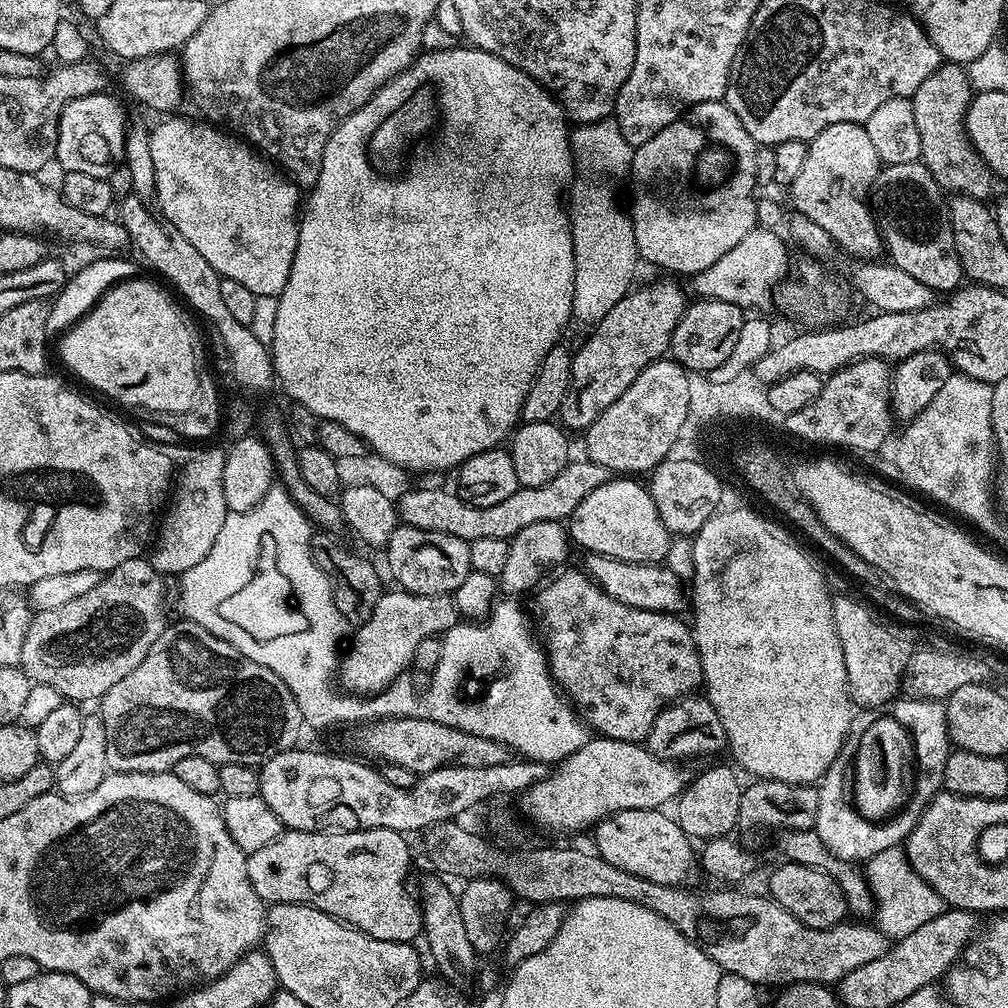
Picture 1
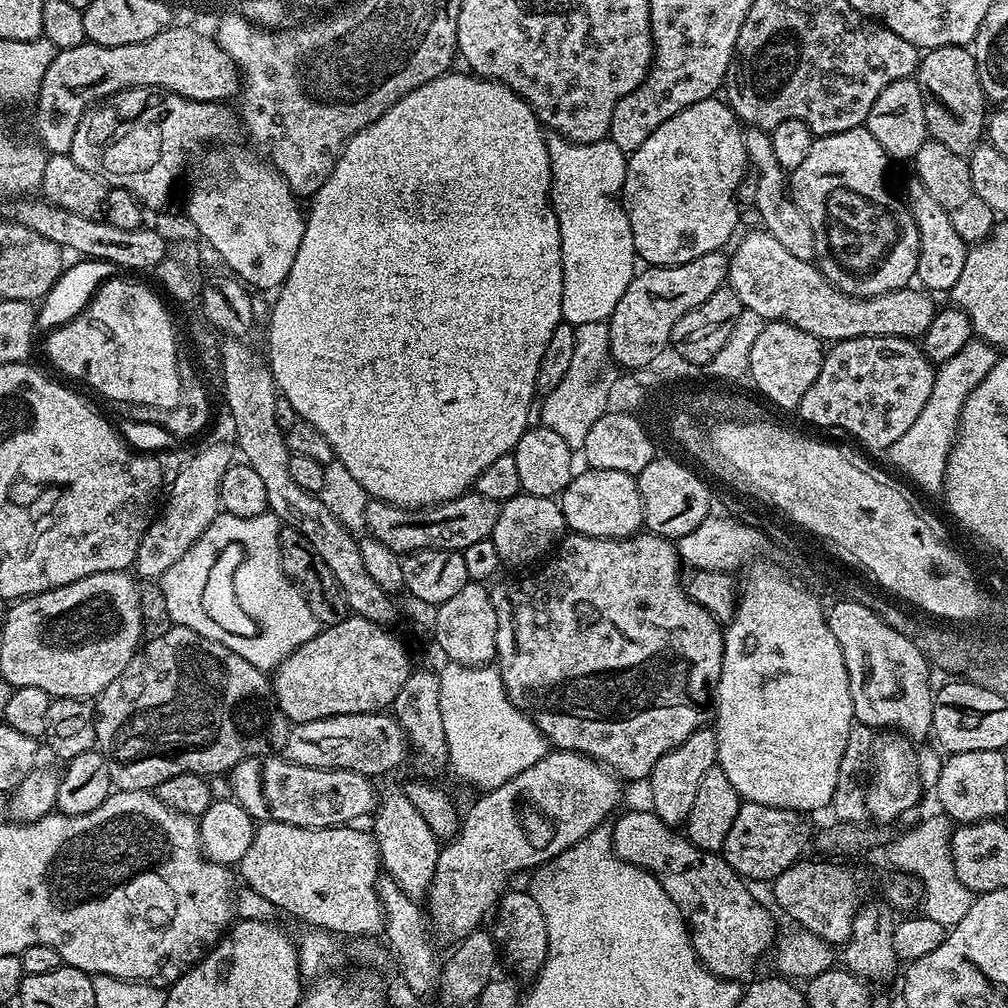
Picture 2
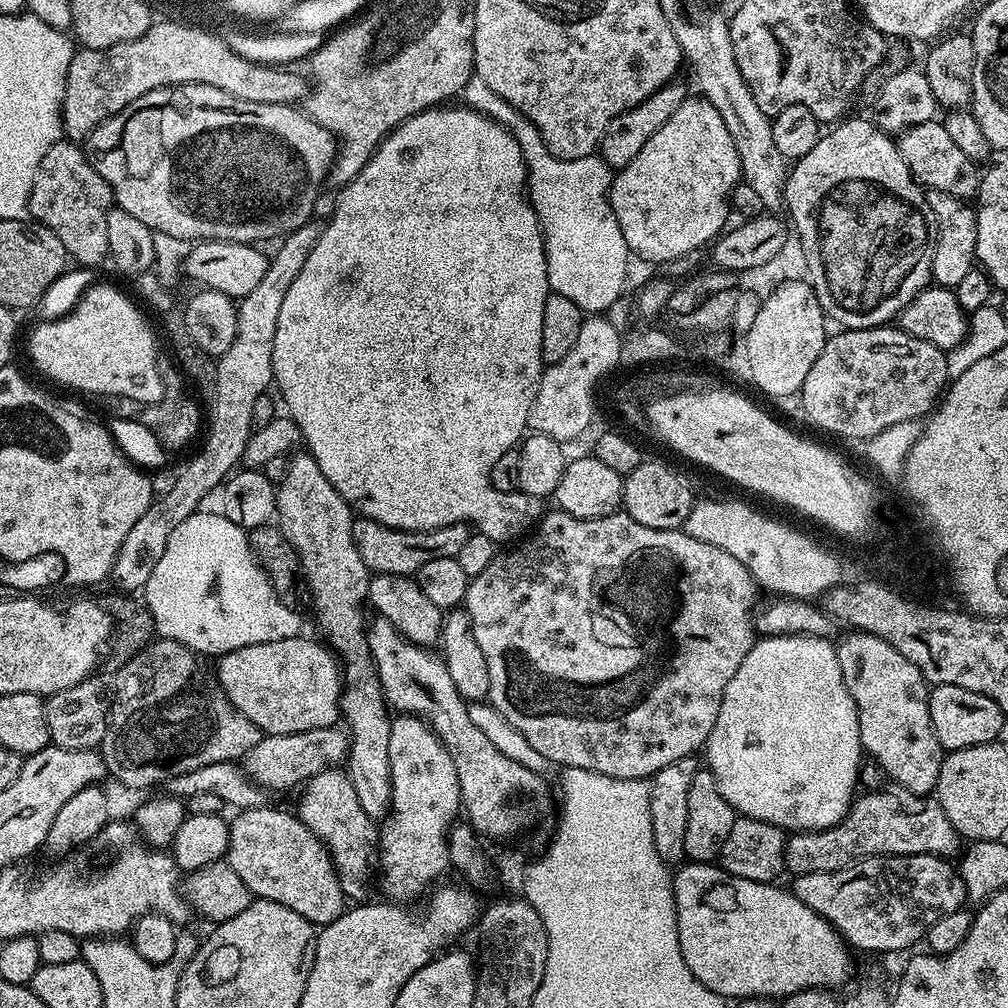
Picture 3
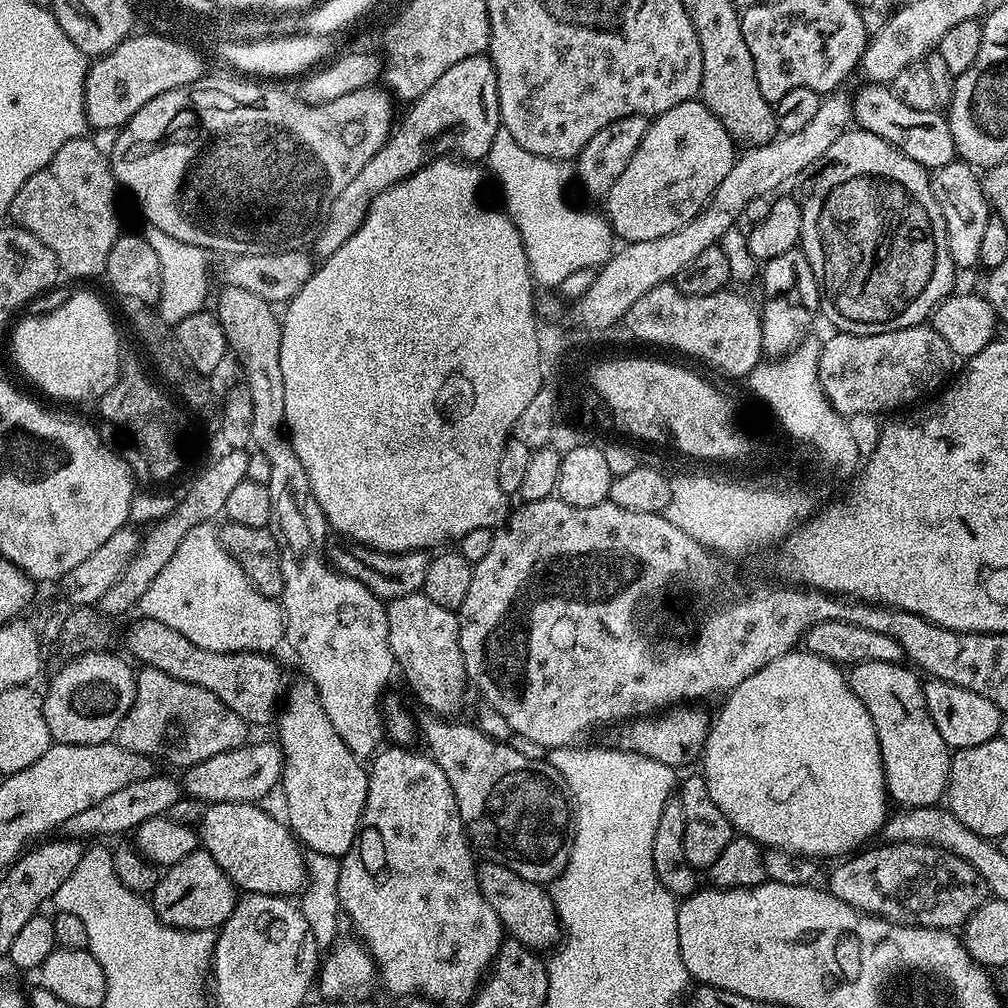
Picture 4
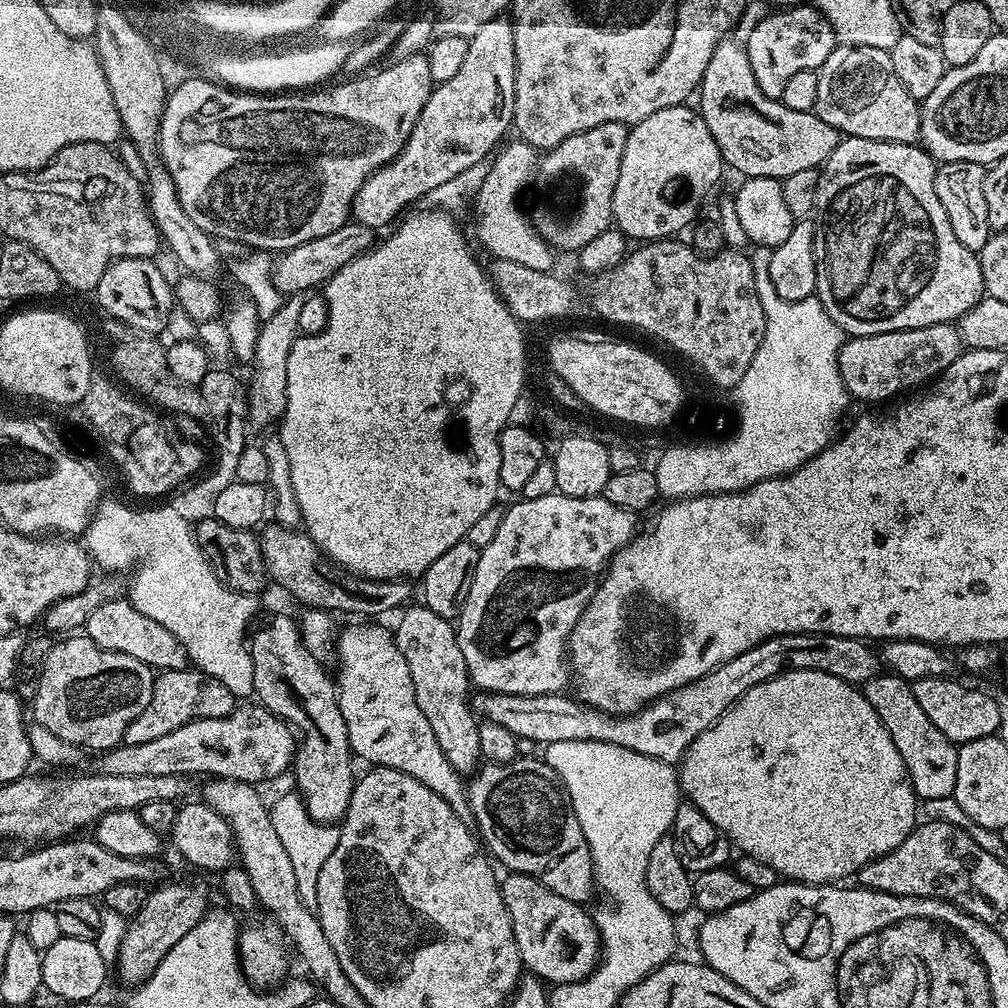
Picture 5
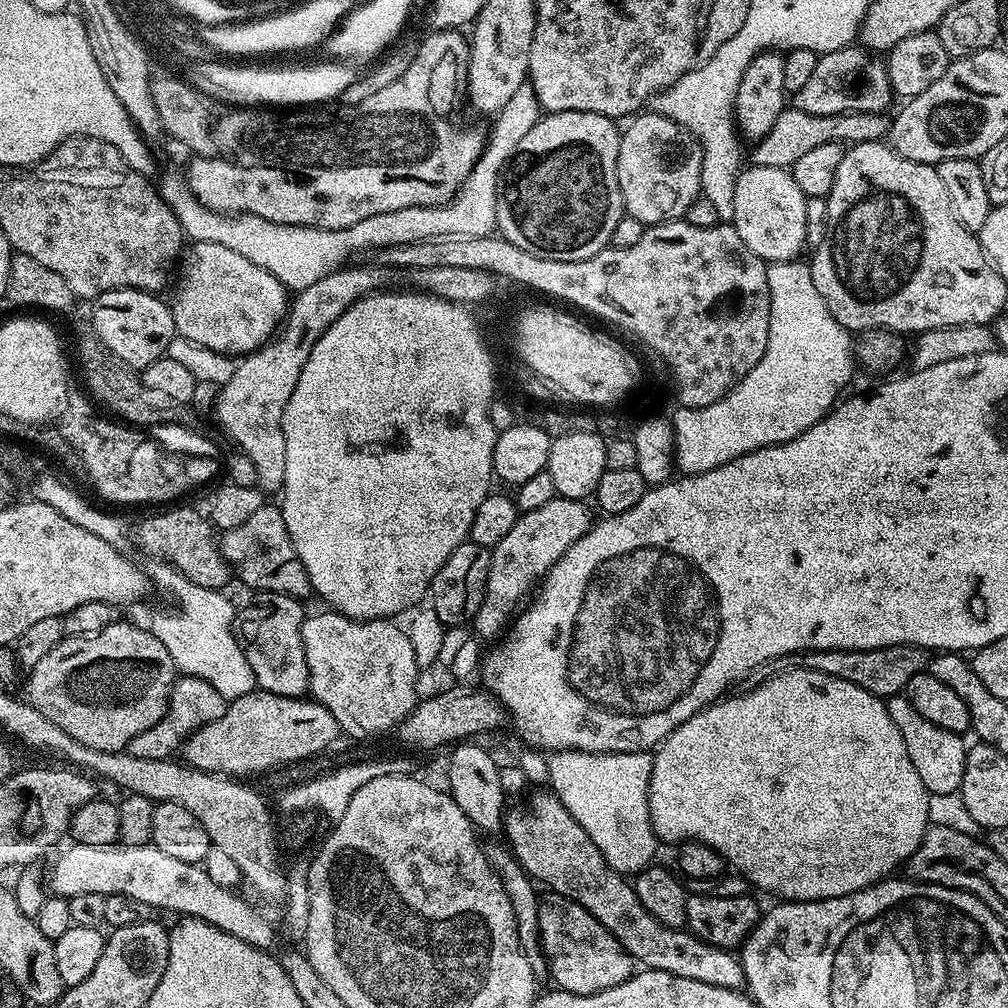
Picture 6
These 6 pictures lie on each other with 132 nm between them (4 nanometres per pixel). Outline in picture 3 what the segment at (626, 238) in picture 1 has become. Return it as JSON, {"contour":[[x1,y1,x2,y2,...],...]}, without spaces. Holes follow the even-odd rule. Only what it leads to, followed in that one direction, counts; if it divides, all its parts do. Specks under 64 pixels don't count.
{"contour":[[473,74,468,79,462,100,467,107,484,113,507,128,518,142,518,150,522,150,524,164,528,167,528,203,536,211,544,234,549,289,562,294,562,298,570,298,570,302,585,314,607,313,611,304,625,295,624,279,628,276,630,261,626,238,622,238,622,226,618,226,618,218,608,200,613,169,599,154,573,160,550,154,538,128,514,110,506,98,494,94,483,78]]}

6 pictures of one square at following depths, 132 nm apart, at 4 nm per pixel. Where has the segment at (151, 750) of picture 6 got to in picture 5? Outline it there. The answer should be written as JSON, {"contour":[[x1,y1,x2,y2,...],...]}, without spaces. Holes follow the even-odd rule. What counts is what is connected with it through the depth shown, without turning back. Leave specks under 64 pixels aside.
{"contour":[[191,667,182,670,160,672,152,681,150,703,146,710,126,726,123,743,141,744,151,742,154,738,163,738,178,726,186,726,186,722,194,722,202,718,222,718,229,716,238,707,238,697,230,694,218,678,210,678,205,672,193,670]]}

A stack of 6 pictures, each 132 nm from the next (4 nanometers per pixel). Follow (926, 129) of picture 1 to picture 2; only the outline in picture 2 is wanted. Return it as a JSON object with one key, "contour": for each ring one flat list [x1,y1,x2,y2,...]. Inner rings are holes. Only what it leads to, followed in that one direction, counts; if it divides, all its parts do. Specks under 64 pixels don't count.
{"contour":[[964,46,929,48,921,55,920,66,914,78,922,90,929,137,954,152,971,152,981,143,986,132,986,97,971,51]]}

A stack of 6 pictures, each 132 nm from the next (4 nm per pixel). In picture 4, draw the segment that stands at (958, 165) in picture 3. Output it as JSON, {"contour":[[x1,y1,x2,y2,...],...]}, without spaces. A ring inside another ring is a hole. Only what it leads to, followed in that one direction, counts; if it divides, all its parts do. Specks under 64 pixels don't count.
{"contour":[[869,83,867,87,860,97,852,100,852,115,863,131,878,134,878,138,890,142,902,150,902,154,914,158,914,162,929,170,941,168,957,159,954,134,950,134,947,119,939,111,914,110,906,106,906,102,902,102,888,84]]}

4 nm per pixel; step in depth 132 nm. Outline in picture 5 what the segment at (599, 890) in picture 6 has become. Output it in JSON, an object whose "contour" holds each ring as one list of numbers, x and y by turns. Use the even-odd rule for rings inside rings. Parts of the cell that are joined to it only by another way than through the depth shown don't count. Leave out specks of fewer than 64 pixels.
{"contour":[[517,758,508,764,485,763,467,781,470,810,476,819,475,831,497,865,505,864,508,872,533,876,542,886,550,886,554,894,562,894,562,898,570,898,575,904,587,905,594,893,594,865,588,839,582,834,582,826,574,814,562,778,558,778,555,768,543,759,536,759]]}

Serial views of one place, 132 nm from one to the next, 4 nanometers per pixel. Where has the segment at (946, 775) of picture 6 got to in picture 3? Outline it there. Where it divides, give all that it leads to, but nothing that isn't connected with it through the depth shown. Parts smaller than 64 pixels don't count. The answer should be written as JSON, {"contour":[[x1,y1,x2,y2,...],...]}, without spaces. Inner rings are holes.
{"contour":[[852,630,847,634,849,636,841,644,837,643,835,649,846,690,850,690,850,698,854,698,854,706,858,710,861,749,873,756,871,759,875,766,887,779,889,776,896,783,893,785,914,796,929,795,938,782,938,774,946,755,946,749,938,742,934,726,930,722,929,685,918,666,914,666,910,658,898,654,898,650,890,646,890,642,882,642,882,638,859,630]]}

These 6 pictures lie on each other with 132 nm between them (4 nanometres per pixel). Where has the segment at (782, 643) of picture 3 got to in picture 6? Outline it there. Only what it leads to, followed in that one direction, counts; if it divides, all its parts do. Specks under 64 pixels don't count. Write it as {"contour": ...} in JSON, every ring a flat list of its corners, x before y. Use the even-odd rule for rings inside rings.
{"contour":[[789,668,769,677,753,692,744,692,741,696,729,695,696,712,686,722,679,724,655,749,650,782,646,786,653,837,673,846,699,840,701,844,718,850,725,865,747,878,753,889,761,888,772,896,780,896,776,898,784,902,838,898,891,877,899,864,900,867,907,865,930,827,927,814,930,793,926,786,922,786,922,778,918,778,918,770,914,770,910,754,906,754,906,742,902,742,898,726,894,726,894,718,890,718,887,703,881,697,862,690,862,686,854,686,854,682,846,682,830,674,818,674,818,670,809,668]]}

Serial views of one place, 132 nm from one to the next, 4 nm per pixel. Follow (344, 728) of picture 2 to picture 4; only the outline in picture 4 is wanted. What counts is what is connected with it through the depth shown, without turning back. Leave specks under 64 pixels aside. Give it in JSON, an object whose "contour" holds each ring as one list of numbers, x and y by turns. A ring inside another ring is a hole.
{"contour":[[245,743,243,748,235,748,222,754,214,754,214,758,206,758,194,766,183,769,182,792,185,797,202,800,205,805,217,804,218,802,242,802,243,804,254,804,263,801,263,796,268,796,272,791,277,791,284,775,284,752,279,743,252,744]]}

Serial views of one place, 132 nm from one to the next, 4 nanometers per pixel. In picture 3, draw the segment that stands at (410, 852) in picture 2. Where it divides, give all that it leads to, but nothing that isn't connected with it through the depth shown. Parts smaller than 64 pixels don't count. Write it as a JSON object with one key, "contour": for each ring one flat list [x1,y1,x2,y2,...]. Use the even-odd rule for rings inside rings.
{"contour":[[300,450,289,459,286,478,282,478,276,489,276,514,280,531,300,555,302,580,316,611,316,620,324,631,323,639,342,661,340,714,350,733,348,777,354,782,362,810,366,810,372,820,383,821,392,807,390,734,393,717,372,665,372,651,368,649,364,608,368,604,370,573,354,542,354,509,330,486,311,452]]}

